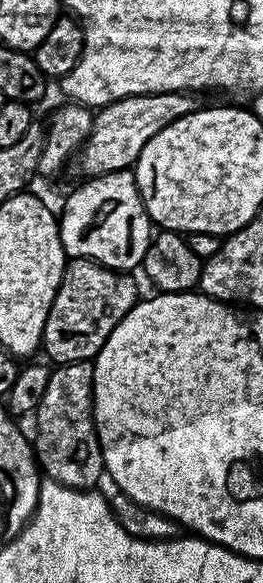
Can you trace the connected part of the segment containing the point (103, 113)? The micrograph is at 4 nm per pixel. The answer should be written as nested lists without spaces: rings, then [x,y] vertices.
[[[187,91],[125,95],[108,107],[98,108],[91,124],[91,136],[77,155],[77,163],[79,159],[84,176],[108,175],[114,171],[134,168],[141,149],[145,149],[145,145],[149,145],[149,141],[153,141],[153,137],[157,137],[165,125],[173,125],[173,121],[181,121],[181,117],[197,110],[194,97]]]

